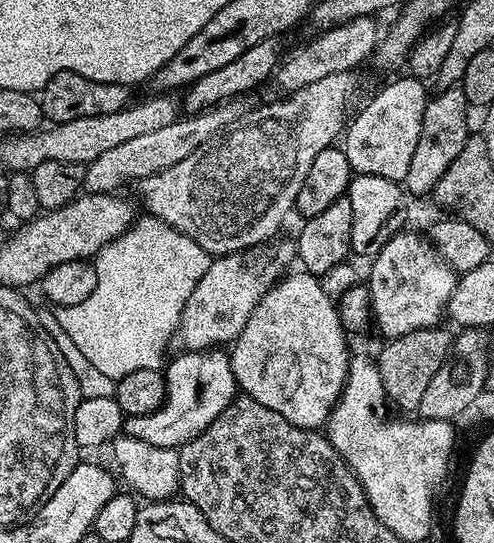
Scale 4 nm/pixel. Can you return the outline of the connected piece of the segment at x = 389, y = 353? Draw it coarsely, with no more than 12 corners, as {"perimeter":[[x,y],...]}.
{"perimeter":[[445,326],[394,336],[376,353],[388,403],[417,412],[448,358]]}

